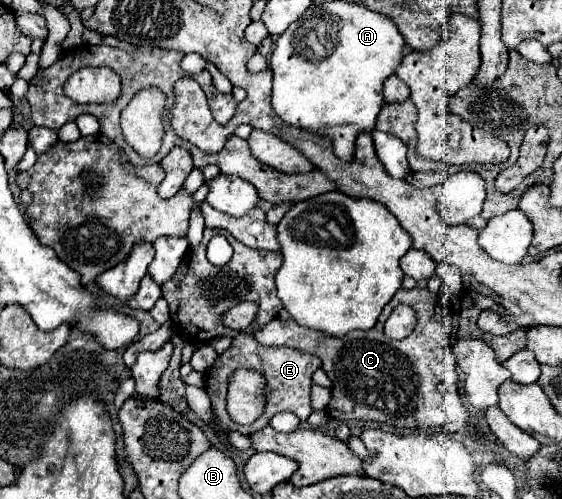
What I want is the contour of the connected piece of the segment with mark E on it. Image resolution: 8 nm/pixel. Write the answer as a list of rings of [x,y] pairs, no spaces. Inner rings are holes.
[[[235,336],[231,346],[217,356],[217,362],[213,368],[209,368],[207,372],[207,394],[211,398],[211,404],[213,404],[213,410],[215,410],[215,416],[217,416],[217,422],[221,428],[225,430],[237,430],[241,434],[251,434],[251,432],[257,432],[261,428],[265,428],[269,424],[269,420],[277,414],[277,412],[293,412],[301,418],[301,422],[305,422],[311,414],[311,400],[309,400],[309,392],[311,392],[311,376],[313,372],[321,368],[321,360],[309,352],[301,352],[301,350],[293,350],[293,348],[267,348],[267,346],[261,346],[253,336]],[[237,368],[253,368],[253,370],[259,370],[265,374],[267,378],[267,406],[265,406],[265,412],[263,412],[263,418],[259,418],[257,422],[253,422],[251,426],[241,426],[241,424],[235,424],[231,420],[231,416],[227,414],[225,410],[225,394],[227,394],[227,378],[233,374],[233,370]]]

